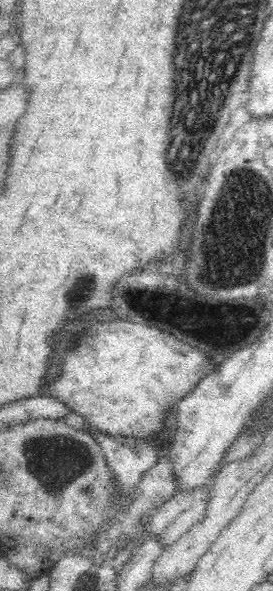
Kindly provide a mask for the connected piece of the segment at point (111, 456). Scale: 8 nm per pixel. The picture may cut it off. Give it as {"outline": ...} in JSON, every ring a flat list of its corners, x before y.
{"outline":[[98,431,93,434,100,443,105,454,105,460,109,464,109,472,115,478,117,490,121,498,130,498,136,485,141,481,142,473,151,469,160,459,161,453,157,453,157,446,145,442,143,439,136,441,136,446,125,446,123,442,111,438,108,434]]}

